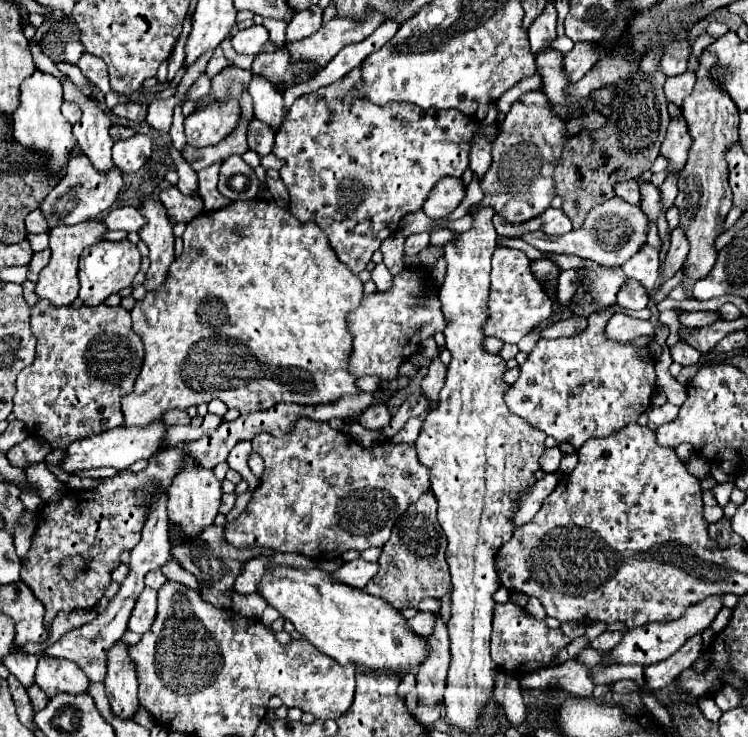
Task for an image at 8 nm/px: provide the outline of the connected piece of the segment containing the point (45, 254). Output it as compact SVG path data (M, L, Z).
M44 249L40 253L34 253L30 265L28 265L28 279L30 281L36 281L38 279L38 273L48 265L50 261L50 249Z

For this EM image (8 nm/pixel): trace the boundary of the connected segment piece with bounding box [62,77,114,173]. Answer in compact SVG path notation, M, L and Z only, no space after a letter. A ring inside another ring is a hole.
M68 77L62 79L62 87L64 87L64 99L72 103L76 101L82 107L82 119L72 129L78 145L82 147L84 155L90 159L96 171L108 173L114 167L110 157L114 141L108 133L112 125L110 117L98 107L96 101L86 99Z

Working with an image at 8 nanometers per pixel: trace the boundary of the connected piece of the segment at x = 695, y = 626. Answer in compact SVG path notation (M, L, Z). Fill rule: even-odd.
M720 595L706 597L706 599L694 603L692 607L688 607L686 613L684 613L680 619L672 621L672 623L648 623L648 627L636 627L636 629L632 629L632 631L626 631L622 643L620 643L610 655L600 655L600 653L592 651L592 647L586 647L586 649L582 649L582 653L578 655L578 659L580 659L582 663L586 663L588 667L594 667L594 665L598 665L598 663L638 663L638 665L642 665L642 667L648 667L648 665L652 665L652 663L658 663L658 661L668 659L668 657L670 657L676 649L680 649L680 645L684 645L692 635L708 629L720 609L722 609L722 597L720 597Z

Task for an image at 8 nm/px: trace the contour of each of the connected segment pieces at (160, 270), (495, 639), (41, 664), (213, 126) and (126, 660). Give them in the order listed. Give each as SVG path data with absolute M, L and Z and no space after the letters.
M146 197L140 207L142 217L146 219L146 225L138 231L140 239L148 245L150 249L150 269L146 273L144 287L146 289L156 289L168 273L170 263L174 261L174 233L172 233L172 223L166 217L164 205L158 199Z
M514 603L496 605L492 621L492 661L506 673L532 673L548 667L560 649L564 649L570 639L560 629L550 629L546 623L536 621L524 609Z
M40 657L36 669L36 683L52 699L58 693L82 695L88 693L88 677L76 667L76 663L68 663L66 659L48 659Z
M226 97L222 101L202 101L184 121L186 143L192 147L218 145L228 137L240 119L238 99Z
M116 641L108 651L108 673L104 679L106 697L116 715L122 719L132 719L138 711L138 681L134 661L128 655L128 643Z

